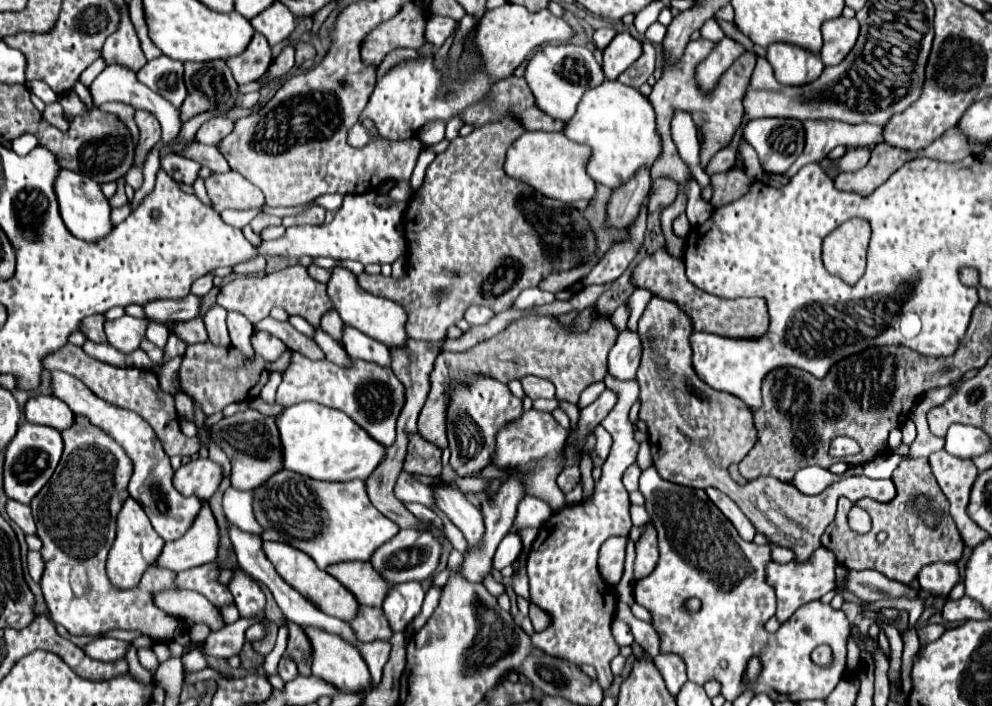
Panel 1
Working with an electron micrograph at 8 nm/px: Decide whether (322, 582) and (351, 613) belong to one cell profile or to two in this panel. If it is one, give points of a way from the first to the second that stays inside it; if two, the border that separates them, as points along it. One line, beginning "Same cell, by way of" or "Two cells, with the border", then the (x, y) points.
Same cell, by way of (336, 597)

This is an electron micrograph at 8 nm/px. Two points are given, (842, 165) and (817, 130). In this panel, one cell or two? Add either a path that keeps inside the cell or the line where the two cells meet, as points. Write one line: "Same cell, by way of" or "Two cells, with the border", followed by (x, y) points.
Two cells, with the border (820, 164), (820, 162), (823, 159), (826, 159), (828, 157)

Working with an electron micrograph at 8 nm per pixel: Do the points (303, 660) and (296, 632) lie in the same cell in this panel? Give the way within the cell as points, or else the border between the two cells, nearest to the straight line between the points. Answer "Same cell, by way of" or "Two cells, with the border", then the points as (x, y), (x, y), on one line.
Same cell, by way of (304, 646)

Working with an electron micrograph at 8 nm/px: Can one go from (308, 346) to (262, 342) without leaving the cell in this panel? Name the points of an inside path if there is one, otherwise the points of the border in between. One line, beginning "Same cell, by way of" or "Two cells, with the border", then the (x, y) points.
Two cells, with the border (254, 330), (266, 331), (267, 333), (270, 333), (271, 335), (278, 337), (278, 340), (281, 340), (288, 347), (288, 350)

